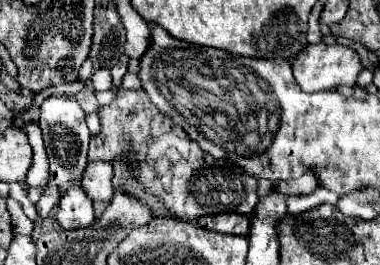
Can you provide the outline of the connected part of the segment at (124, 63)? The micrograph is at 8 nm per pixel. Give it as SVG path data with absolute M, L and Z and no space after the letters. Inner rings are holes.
M122 55L120 61L112 67L112 77L114 77L114 85L116 85L116 87L122 85L122 77L124 77L126 71L128 71L128 57Z

